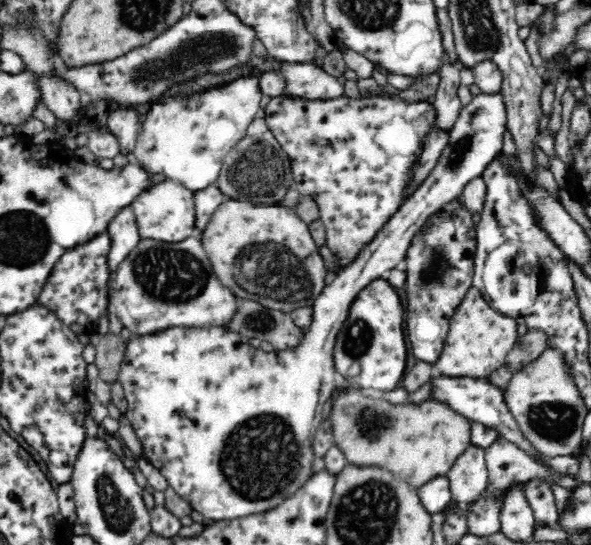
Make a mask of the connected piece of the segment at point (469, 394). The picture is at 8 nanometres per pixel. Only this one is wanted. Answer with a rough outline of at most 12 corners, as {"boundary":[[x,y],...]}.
{"boundary":[[488,378],[432,381],[432,400],[495,429],[557,473],[519,429],[505,389]]}

